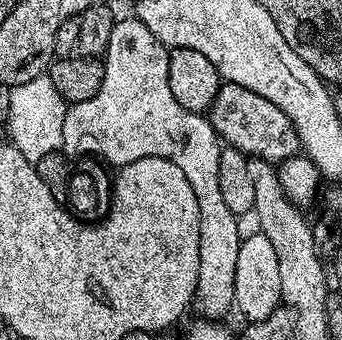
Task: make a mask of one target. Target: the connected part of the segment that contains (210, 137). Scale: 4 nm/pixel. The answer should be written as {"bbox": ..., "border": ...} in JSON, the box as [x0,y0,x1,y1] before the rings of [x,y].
{"bbox":[62,16,242,320],"border":[[[136,16],[115,21],[112,28],[112,40],[108,40],[108,48],[104,55],[106,75],[104,84],[92,100],[84,100],[67,105],[64,116],[64,140],[62,150],[67,155],[86,156],[89,150],[102,150],[102,154],[110,162],[125,164],[132,160],[140,160],[148,156],[160,156],[164,160],[172,160],[184,176],[188,176],[188,184],[192,184],[192,192],[196,192],[196,200],[200,204],[200,276],[196,306],[203,310],[210,320],[225,319],[225,314],[234,306],[234,289],[236,288],[236,256],[240,252],[242,237],[236,232],[238,215],[224,204],[224,195],[220,193],[220,152],[223,147],[220,139],[210,123],[209,117],[193,114],[176,101],[172,96],[172,87],[168,85],[168,60],[170,50],[159,38],[152,36],[148,28]]]}

